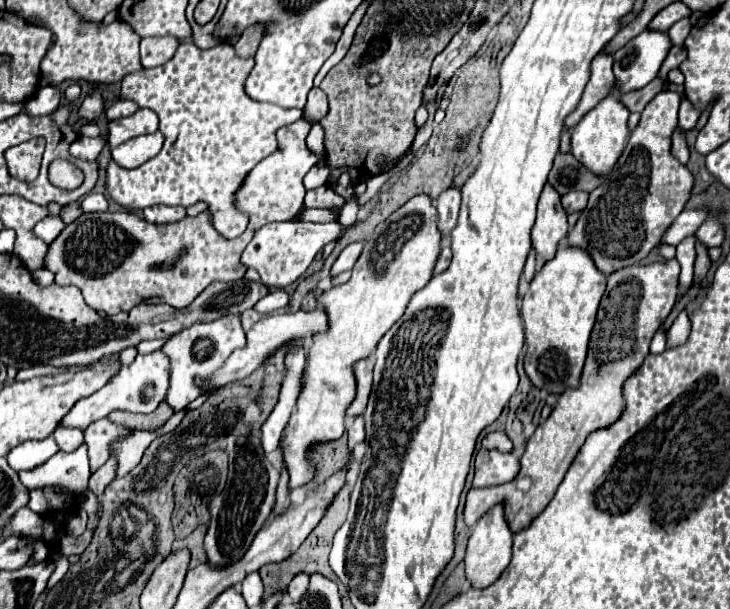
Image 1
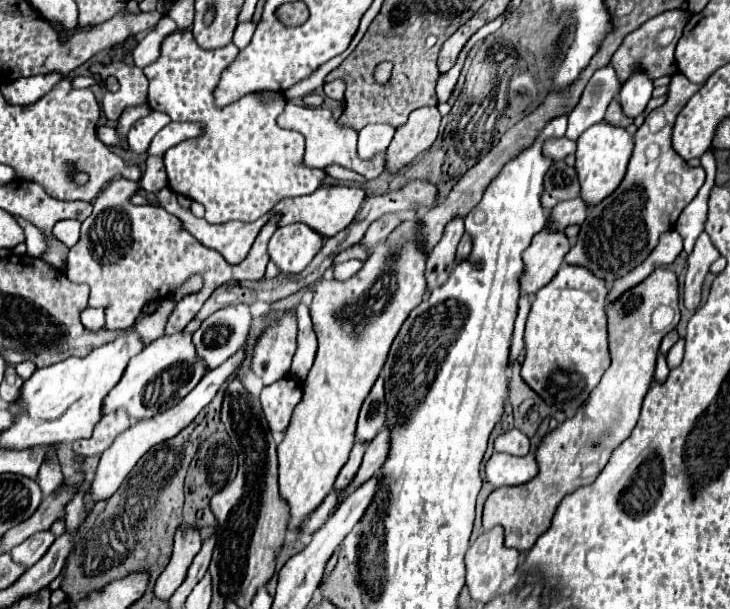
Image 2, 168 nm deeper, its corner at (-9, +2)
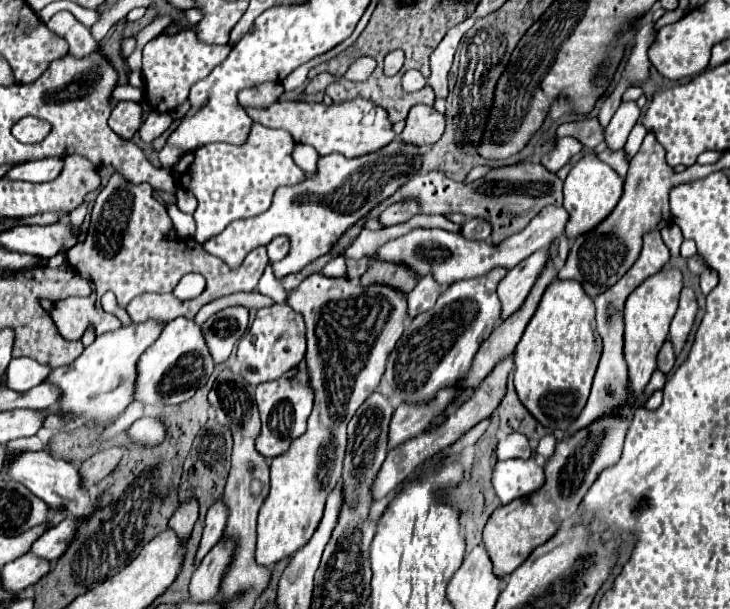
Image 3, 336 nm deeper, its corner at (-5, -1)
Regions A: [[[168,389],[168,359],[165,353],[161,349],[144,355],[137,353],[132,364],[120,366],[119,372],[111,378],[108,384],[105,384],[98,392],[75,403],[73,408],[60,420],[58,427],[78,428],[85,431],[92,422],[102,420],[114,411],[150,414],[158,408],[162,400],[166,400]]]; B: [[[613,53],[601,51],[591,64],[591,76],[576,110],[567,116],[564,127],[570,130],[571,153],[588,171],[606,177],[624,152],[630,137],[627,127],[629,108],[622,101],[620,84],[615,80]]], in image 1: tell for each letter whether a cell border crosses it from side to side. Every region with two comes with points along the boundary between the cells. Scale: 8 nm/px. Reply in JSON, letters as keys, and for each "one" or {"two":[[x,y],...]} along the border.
{"A":"one","B":{"two":[[615,80],[606,95],[587,111],[570,130]]}}

